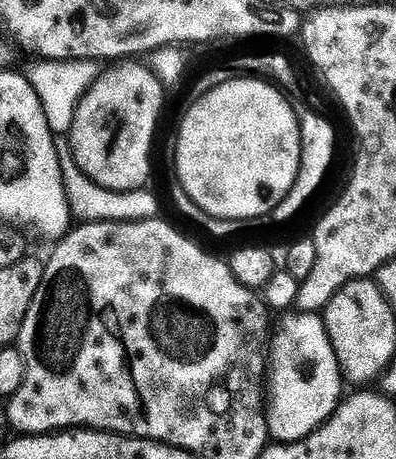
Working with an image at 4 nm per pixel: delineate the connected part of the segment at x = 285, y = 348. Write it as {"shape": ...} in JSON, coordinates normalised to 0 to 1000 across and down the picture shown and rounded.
{"shape":[[[730,680],[684,736],[684,830],[674,841],[679,952],[692,965],[753,963],[793,946],[866,874],[861,797],[821,704],[801,684]]]}

